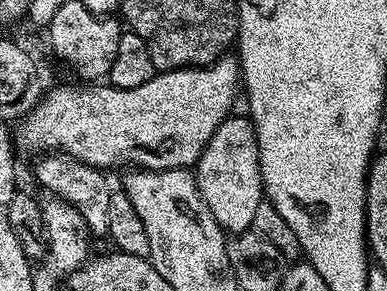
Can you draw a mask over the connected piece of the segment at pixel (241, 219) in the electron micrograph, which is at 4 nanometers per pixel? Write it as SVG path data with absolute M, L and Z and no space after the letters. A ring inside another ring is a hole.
M232 115L225 117L221 126L213 130L213 136L199 155L199 162L194 165L193 171L201 198L205 206L209 206L209 214L213 214L213 218L223 227L224 233L248 231L253 213L265 198L257 134L250 119Z

